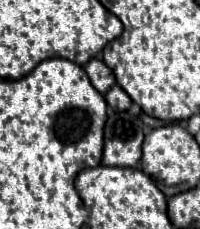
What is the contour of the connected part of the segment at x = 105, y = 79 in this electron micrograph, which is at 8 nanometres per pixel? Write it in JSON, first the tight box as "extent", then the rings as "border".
{"extent":[84,60,114,92],"border":[[[90,60],[86,66],[84,66],[84,70],[86,70],[86,74],[88,74],[88,78],[90,78],[90,82],[92,82],[92,86],[98,90],[98,92],[108,92],[112,86],[114,86],[114,74],[112,74],[112,70],[102,62],[102,60]]]}

